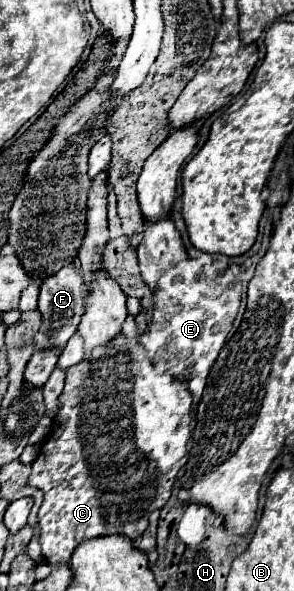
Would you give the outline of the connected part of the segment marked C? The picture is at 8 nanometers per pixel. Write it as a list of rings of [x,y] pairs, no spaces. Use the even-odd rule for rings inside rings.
[[[122,333],[118,339],[110,339],[106,347],[94,347],[90,359],[66,371],[66,385],[58,399],[52,431],[46,443],[40,443],[40,453],[28,477],[28,485],[44,493],[38,527],[42,555],[50,565],[68,565],[74,547],[86,539],[126,535],[134,541],[146,531],[150,513],[162,509],[170,499],[178,475],[176,463],[188,451],[190,407],[192,395],[186,381],[158,373],[146,349]]]

